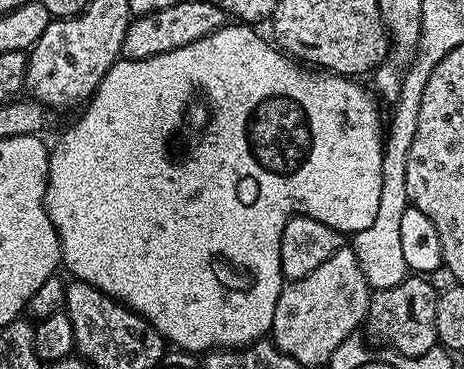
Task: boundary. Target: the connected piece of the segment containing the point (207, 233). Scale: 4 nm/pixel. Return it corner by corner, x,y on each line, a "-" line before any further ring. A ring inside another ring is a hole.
237,26
241,27
220,27
215,33
191,45
185,45
183,49
175,49
171,53
163,53
150,59
118,59
93,92
93,98
88,100
81,120
74,127
66,129
65,136
58,141
57,148
52,148
49,156
45,208
57,227
64,270
69,270
74,280
89,283
104,295
109,295
118,303
136,311
172,346
174,343
185,351
208,353
214,349
236,349
264,340
272,332
275,305
279,301
283,286
281,238
287,221
295,215
309,215
342,233
356,233
367,229
375,220
383,184
383,119
381,121
377,116
377,107
373,104
374,96
368,90
365,92
357,84
360,82
352,78
298,65
288,54
278,50
268,38
260,39
253,32
256,30
252,26
-
197,90
201,90
209,98
213,116
210,117
201,140
190,149
189,159
183,160
182,163
172,163
169,160
169,142
172,141
173,134
180,129
181,122
185,119
185,110
189,107
189,98
192,97
193,91
-
185,263
222,263
229,271
245,271
249,267
249,279
231,280
229,300
222,307
217,307
217,302
221,299
221,283
217,280
216,269
185,267

